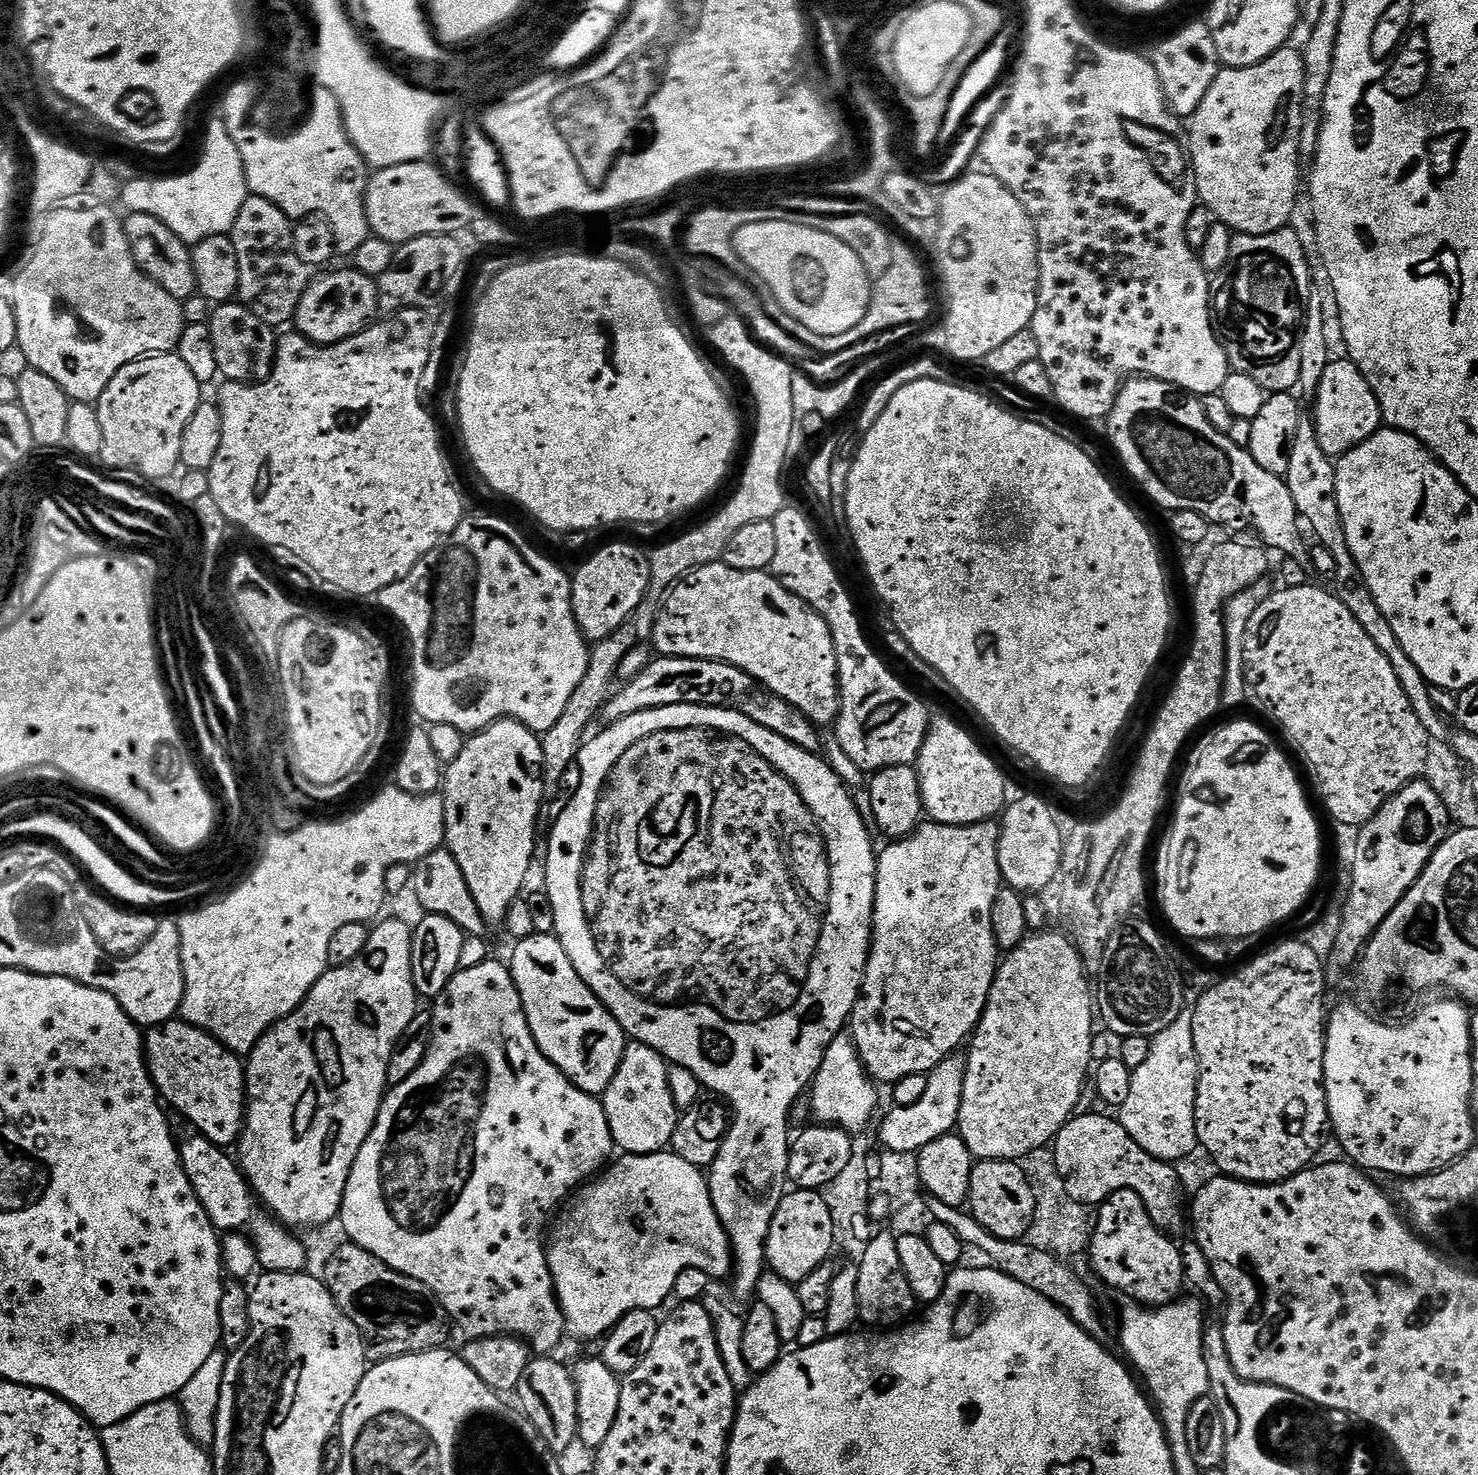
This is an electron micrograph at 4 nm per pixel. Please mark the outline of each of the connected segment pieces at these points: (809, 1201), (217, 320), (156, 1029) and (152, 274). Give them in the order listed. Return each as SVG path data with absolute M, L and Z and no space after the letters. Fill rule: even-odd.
M792 1190L780 1201L772 1219L766 1241L766 1264L773 1272L798 1285L832 1252L838 1229L831 1218L830 1207L816 1190Z
M231 300L217 305L209 317L214 358L219 375L231 383L260 383L268 380L276 360L278 336L243 304Z
M183 1018L151 1025L144 1036L144 1050L148 1073L163 1103L173 1104L199 1135L219 1148L235 1145L244 1131L246 1115L246 1068L241 1057Z
M128 212L123 217L122 223L134 262L155 284L162 286L166 294L181 302L197 295L192 248L185 244L182 238L178 238L178 234L170 230L170 226L154 218L154 214L141 212Z

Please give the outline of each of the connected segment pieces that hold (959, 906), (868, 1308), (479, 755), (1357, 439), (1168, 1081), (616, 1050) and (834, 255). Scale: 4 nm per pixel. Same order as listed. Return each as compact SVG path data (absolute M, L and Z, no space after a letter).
M911 764L906 766L890 766L875 773L867 781L868 804L872 807L872 816L876 824L888 836L908 836L905 840L896 840L885 852L879 853L876 862L876 897L872 911L872 946L868 953L868 965L864 971L864 985L860 987L860 996L850 1017L850 1035L856 1044L857 1053L865 1071L872 1080L881 1085L891 1086L902 1078L914 1074L927 1074L948 1056L957 1051L960 1043L971 1037L976 1031L976 1023L982 1018L992 983L998 967L998 949L994 930L990 926L990 909L994 906L994 898L1002 887L1002 877L998 866L998 842L1000 841L1000 824L995 819L983 820L977 824L937 824L927 822L917 832L912 832L920 824L920 816L925 815L924 799L920 793L920 775Z
M889 1230L878 1233L866 1246L860 1260L857 1261L859 1321L864 1325L894 1328L903 1325L915 1308L918 1301L910 1282L906 1279L905 1270L898 1257L898 1246L895 1235Z
M496 720L489 728L465 739L464 749L442 776L444 844L462 866L462 878L466 878L466 886L470 886L470 894L474 894L474 902L478 902L478 910L489 926L503 925L510 906L525 891L526 872L538 845L536 819L540 816L540 803L546 800L542 766L541 737L516 720Z
M1347 358L1329 359L1326 366L1326 374L1318 382L1318 390L1314 397L1316 403L1316 433L1318 434L1318 446L1326 455L1339 458L1345 456L1350 450L1354 450L1366 438L1380 431L1382 417L1380 414L1380 403L1362 370L1353 360Z
M1186 1006L1179 1018L1162 1030L1152 1039L1150 1055L1142 1062L1142 1066L1133 1069L1129 1097L1118 1112L1118 1119L1130 1136L1146 1152L1158 1159L1175 1163L1190 1154L1199 1145L1197 1138L1196 1109L1197 1082L1199 1080L1199 1064L1197 1052L1194 1050L1193 1012Z
M552 934L515 941L510 971L537 1046L577 1088L599 1097L608 1089L626 1047L626 1033L574 970L566 950Z
M768 218L764 222L742 226L735 241L741 265L763 280L774 298L778 298L782 310L790 314L790 318L798 318L798 322L802 322L802 326L807 326L809 330L814 330L814 334L846 334L846 330L851 330L853 326L858 326L858 322L862 322L862 314L866 314L872 297L873 281L862 266L858 254L854 254L854 250L850 250L846 242L838 242L838 238L822 234L822 230L796 224L790 218Z

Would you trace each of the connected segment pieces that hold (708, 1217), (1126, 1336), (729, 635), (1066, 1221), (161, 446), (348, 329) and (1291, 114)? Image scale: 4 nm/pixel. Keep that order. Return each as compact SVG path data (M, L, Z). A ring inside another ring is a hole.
M671 1150L651 1152L649 1156L624 1154L619 1158L621 1160L618 1161L612 1169L609 1167L603 1175L593 1179L591 1182L585 1183L583 1187L575 1193L574 1199L571 1201L571 1204L573 1203L572 1208L565 1207L563 1211L559 1213L559 1216L561 1215L560 1221L557 1222L556 1229L554 1229L554 1224L550 1232L550 1239L546 1244L548 1273L552 1275L552 1285L556 1291L556 1297L558 1298L560 1309L564 1315L567 1331L571 1333L571 1335L573 1332L574 1335L581 1336L584 1340L598 1339L597 1341L599 1341L601 1338L607 1337L608 1333L612 1331L612 1327L614 1327L627 1312L656 1310L656 1307L658 1307L667 1296L671 1297L673 1295L676 1279L678 1278L678 1274L682 1274L682 1270L697 1268L706 1273L709 1278L716 1278L716 1276L727 1277L729 1273L731 1273L734 1263L732 1246L728 1242L728 1235L724 1229L724 1224L720 1221L718 1214L714 1210L714 1202L708 1189L708 1181L705 1173L701 1171L701 1169L695 1168L690 1162L686 1162Z
M1177 1298L1171 1304L1159 1306L1141 1306L1132 1302L1120 1316L1120 1344L1125 1352L1123 1355L1127 1363L1138 1373L1143 1387L1150 1393L1150 1399L1158 1409L1160 1422L1164 1425L1164 1433L1168 1436L1170 1454L1174 1458L1187 1458L1190 1454L1190 1445L1186 1442L1186 1420L1190 1418L1190 1410L1194 1410L1194 1402L1205 1399L1209 1395L1206 1358L1202 1358L1202 1342L1206 1327L1202 1306L1204 1304L1199 1299L1196 1299L1197 1301L1184 1299Z
M723 562L707 564L689 572L687 576L677 580L672 585L660 609L660 615L656 618L656 625L652 631L650 644L655 651L657 648L658 651L656 652L661 657L676 656L686 659L716 660L718 663L726 663L732 667L737 667L738 670L742 670L746 675L751 676L757 685L763 686L773 696L780 696L786 703L800 711L806 719L811 720L813 724L817 726L823 726L823 724L828 724L828 726L835 725L836 713L840 711L840 683L838 682L838 662L834 654L834 638L830 634L824 619L806 602L802 602L794 594L790 594L790 590L782 587L776 581L776 577L768 572L734 570Z
M1039 1148L1026 1154L1018 1162L1032 1195L1035 1212L1024 1241L1037 1250L1068 1260L1080 1252L1085 1253L1091 1243L1091 1233L1095 1227L1095 1209L1088 1204L1077 1203L1068 1196L1063 1180L1057 1170L1053 1149Z
M157 354L143 356L141 360L130 362L110 378L110 386L95 405L98 422L102 422L102 450L98 457L108 468L125 468L128 472L141 472L152 480L164 480L175 468L181 467L180 447L182 446L182 430L190 418L194 418L194 410L202 402L200 396L202 384L186 366L178 354Z
M355 270L332 272L309 283L302 294L302 302L298 302L294 328L313 344L337 344L369 327L375 312L378 312L378 284L373 277Z
M1285 46L1275 52L1270 58L1245 68L1221 67L1214 78L1210 90L1206 90L1206 98L1190 117L1187 125L1188 143L1186 145L1192 157L1192 173L1196 175L1196 195L1199 203L1209 209L1211 215L1219 223L1231 228L1236 234L1270 234L1280 228L1289 227L1292 211L1296 205L1296 192L1301 188L1300 171L1298 170L1298 154L1300 153L1300 127L1302 126L1302 98L1304 97L1304 57L1292 46Z

